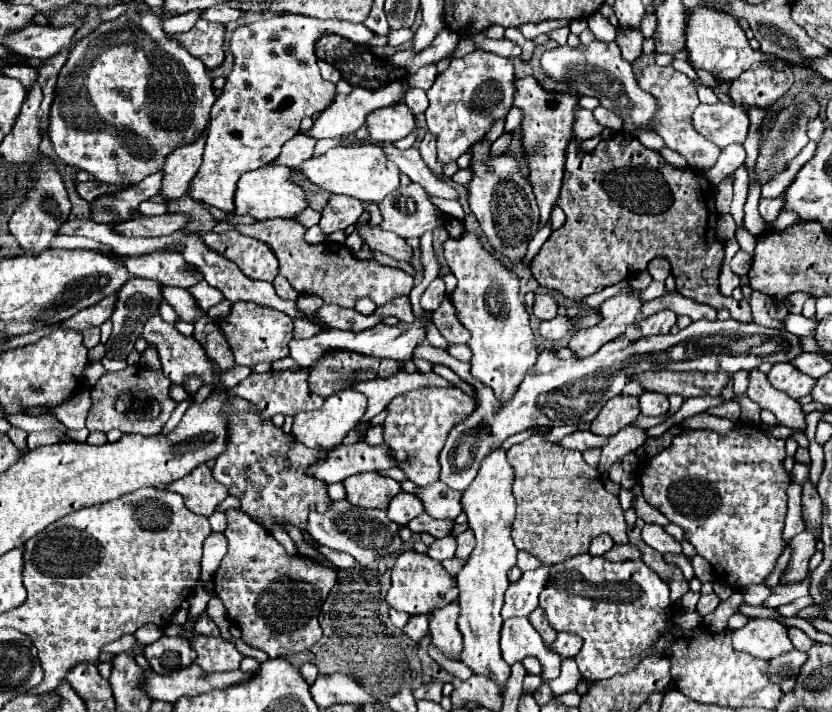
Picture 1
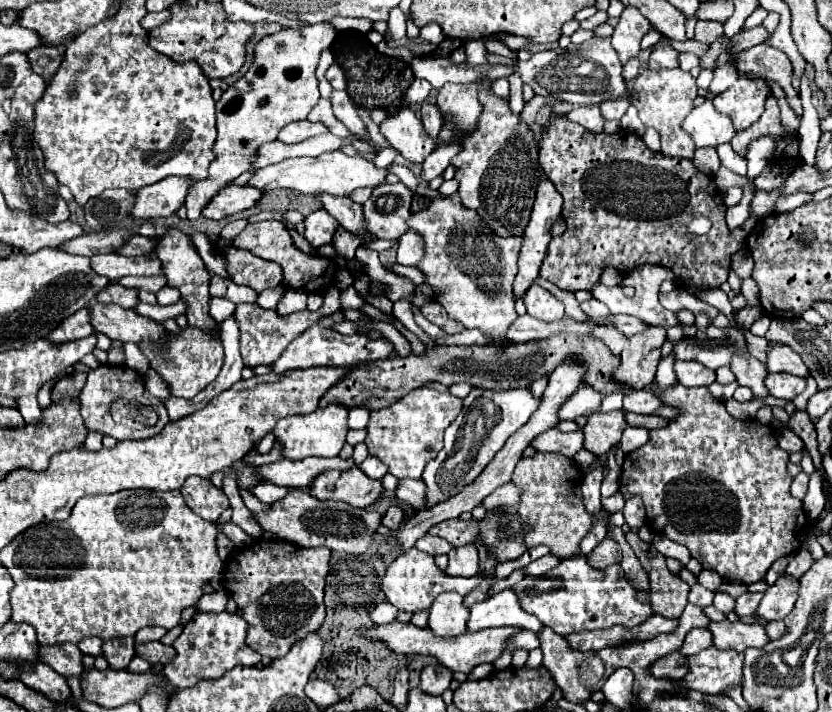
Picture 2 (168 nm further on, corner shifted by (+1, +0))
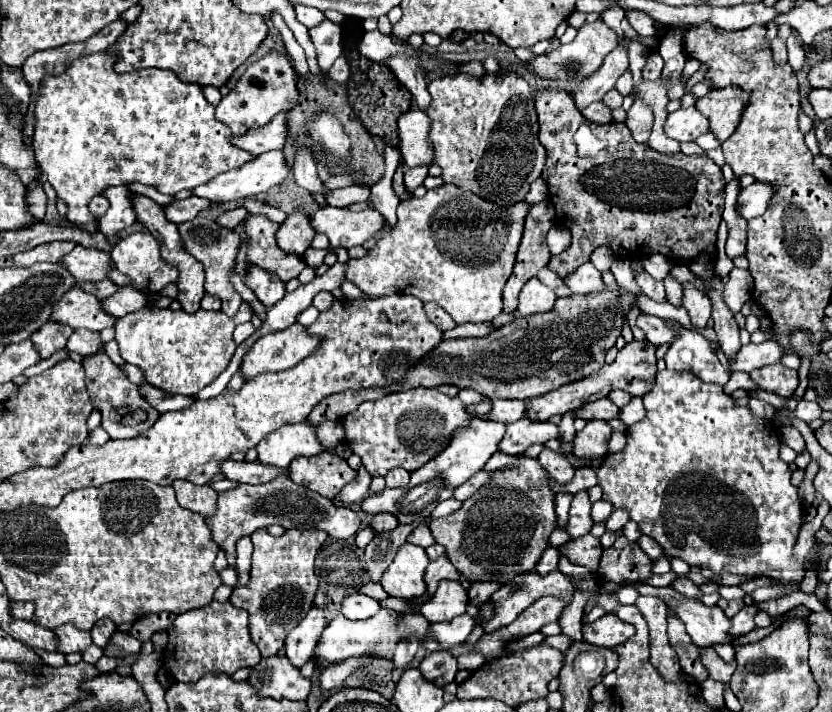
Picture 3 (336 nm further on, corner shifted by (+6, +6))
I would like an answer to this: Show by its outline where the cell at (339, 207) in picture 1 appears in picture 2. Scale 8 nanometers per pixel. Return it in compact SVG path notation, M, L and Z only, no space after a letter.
M318 209L304 219L304 237L314 249L318 249L324 243L330 243L336 229L338 221L332 219L332 215L324 209Z

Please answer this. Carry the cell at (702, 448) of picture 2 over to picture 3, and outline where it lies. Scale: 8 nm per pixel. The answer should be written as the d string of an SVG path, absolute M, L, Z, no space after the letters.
M667 369L657 371L653 389L643 395L643 405L647 409L647 417L627 429L625 449L619 451L619 453L609 453L605 463L597 469L599 485L603 489L603 499L611 501L615 505L615 509L619 509L619 507L627 509L631 513L631 519L637 521L639 531L643 535L653 537L665 549L665 555L681 557L685 563L701 567L701 569L711 569L715 575L723 575L723 573L757 575L757 573L761 573L761 575L769 575L769 577L779 579L779 583L789 583L789 581L801 583L801 579L805 575L805 565L793 559L791 549L793 549L797 533L803 525L803 503L799 499L797 487L791 485L789 465L785 461L781 461L781 457L779 457L781 439L779 439L777 429L773 427L773 423L769 419L755 417L747 407L735 405L733 399L723 393L721 385L705 383L699 377L695 377L693 373L673 373L673 371L667 371Z

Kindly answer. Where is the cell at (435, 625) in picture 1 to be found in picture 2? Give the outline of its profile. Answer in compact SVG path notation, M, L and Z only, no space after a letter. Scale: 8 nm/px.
M442 593L430 607L428 627L438 637L456 637L466 631L470 611L464 607L464 597L458 593Z

